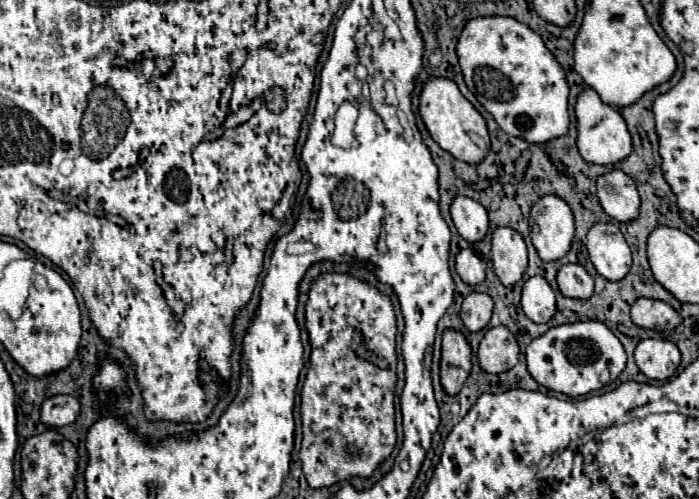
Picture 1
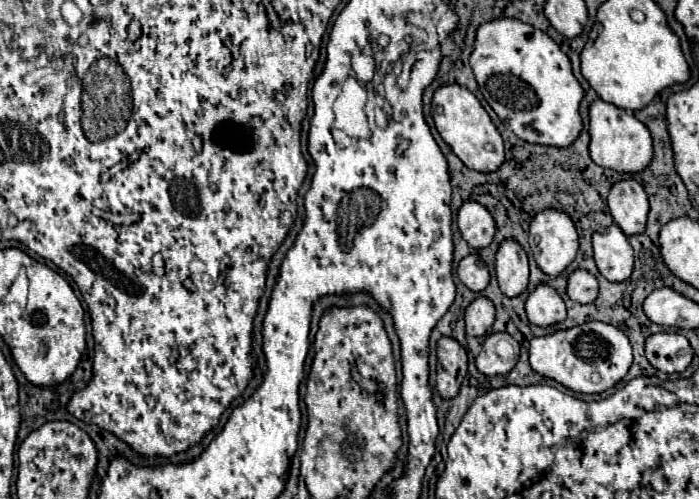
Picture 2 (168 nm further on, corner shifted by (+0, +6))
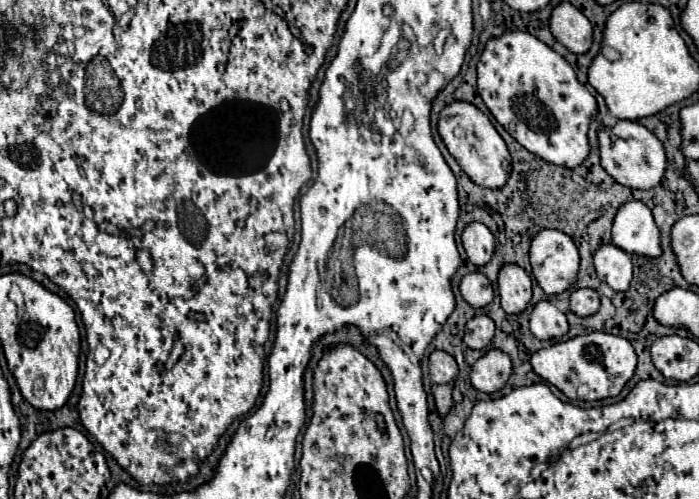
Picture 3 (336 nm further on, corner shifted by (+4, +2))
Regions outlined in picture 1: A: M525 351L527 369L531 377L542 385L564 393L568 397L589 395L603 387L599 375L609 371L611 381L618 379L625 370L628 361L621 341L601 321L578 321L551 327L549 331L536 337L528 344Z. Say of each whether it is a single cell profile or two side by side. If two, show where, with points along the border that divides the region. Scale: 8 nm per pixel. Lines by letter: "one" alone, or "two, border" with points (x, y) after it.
A: one

